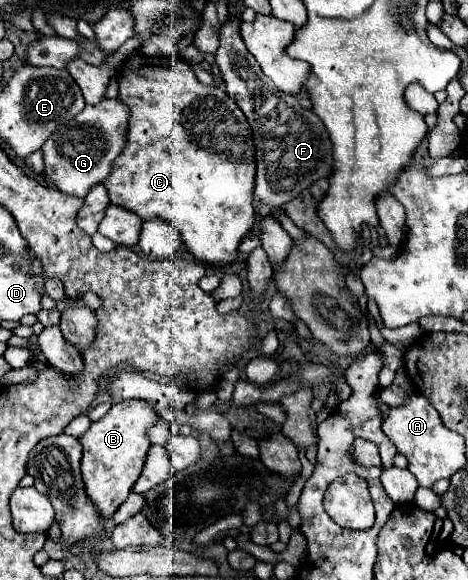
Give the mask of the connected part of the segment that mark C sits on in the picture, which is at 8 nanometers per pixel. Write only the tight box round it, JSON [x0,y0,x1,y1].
[103,56,255,264]

